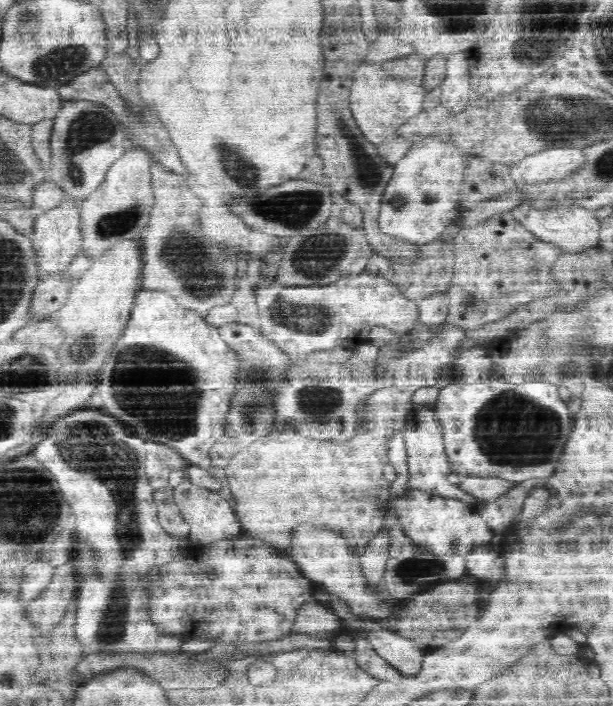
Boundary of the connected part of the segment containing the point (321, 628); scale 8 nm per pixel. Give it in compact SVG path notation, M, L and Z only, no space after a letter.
M304 604L298 612L296 612L296 620L292 626L292 632L306 632L306 634L316 635L320 637L331 637L338 632L338 624L340 620L328 612L324 606L320 604Z

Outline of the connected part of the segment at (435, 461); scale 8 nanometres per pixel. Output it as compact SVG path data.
M425 403L424 406L412 406L412 409L405 418L406 426L403 429L406 454L408 454L408 473L418 474L418 472L440 472L440 474L450 474L454 472L454 466L446 453L446 433L442 417L435 409L434 404Z

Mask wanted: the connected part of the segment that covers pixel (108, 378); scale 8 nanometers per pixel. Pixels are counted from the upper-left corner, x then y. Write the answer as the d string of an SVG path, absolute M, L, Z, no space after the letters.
M140 290L132 308L132 318L114 344L114 352L100 370L98 390L104 400L104 412L120 418L145 441L160 442L175 448L191 465L203 465L209 460L212 447L227 433L232 400L242 388L242 358L226 346L218 328L206 324L194 310L184 310L174 298L162 290Z

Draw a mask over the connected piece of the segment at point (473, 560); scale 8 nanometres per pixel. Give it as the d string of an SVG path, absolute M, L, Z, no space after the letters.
M489 546L475 547L470 554L466 554L468 572L482 580L488 580L496 586L502 578L506 578L506 559L495 553Z

